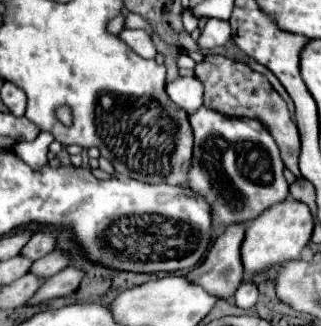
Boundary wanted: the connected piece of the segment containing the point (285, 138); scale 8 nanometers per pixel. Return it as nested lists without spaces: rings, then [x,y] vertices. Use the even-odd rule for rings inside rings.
[[[205,55],[205,59],[195,65],[195,77],[205,87],[205,105],[207,107],[213,107],[215,111],[221,111],[223,115],[229,115],[229,117],[249,117],[249,119],[261,121],[265,125],[265,129],[271,133],[271,137],[275,139],[277,147],[281,149],[281,159],[283,159],[285,167],[295,177],[301,177],[299,167],[297,167],[299,147],[301,147],[297,125],[291,121],[287,103],[271,87],[267,77],[251,71],[245,63],[237,63],[227,57],[221,57],[221,55]]]

